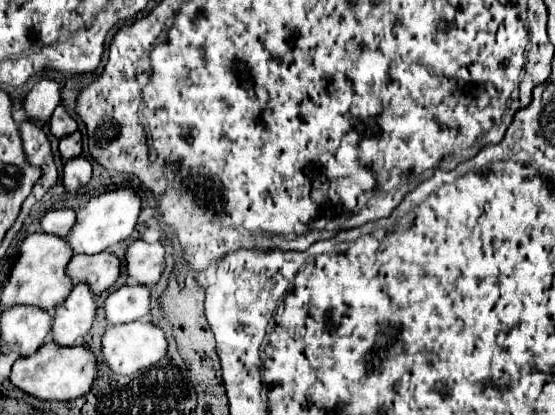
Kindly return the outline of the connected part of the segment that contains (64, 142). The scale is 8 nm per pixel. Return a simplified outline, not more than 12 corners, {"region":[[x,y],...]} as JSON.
{"region":[[81,132],[59,140],[61,160],[81,156]]}

